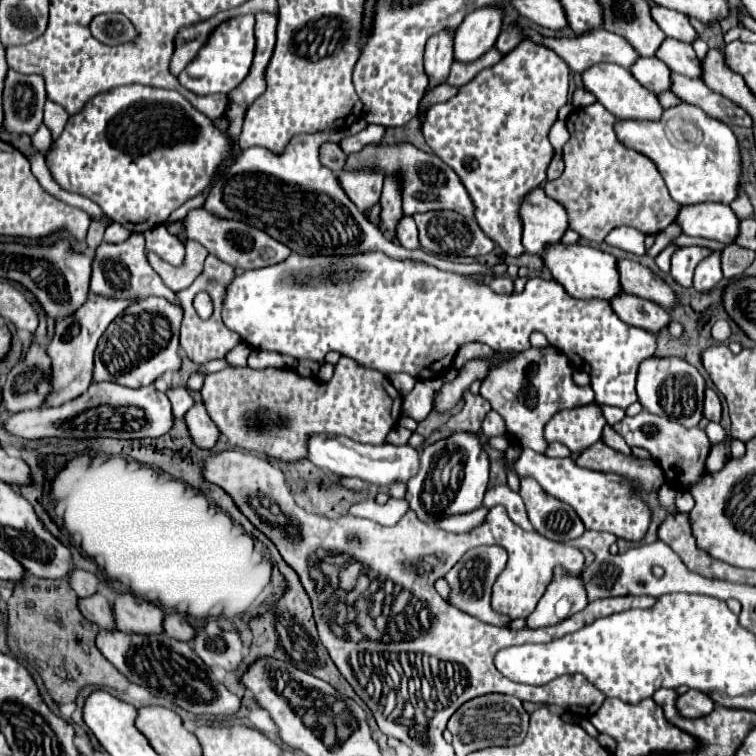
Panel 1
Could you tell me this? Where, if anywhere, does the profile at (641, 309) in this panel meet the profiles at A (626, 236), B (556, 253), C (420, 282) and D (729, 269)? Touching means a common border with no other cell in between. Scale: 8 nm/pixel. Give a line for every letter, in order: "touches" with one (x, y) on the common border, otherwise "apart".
A: apart
B: touches (616, 296)
C: touches (631, 324)
D: apart

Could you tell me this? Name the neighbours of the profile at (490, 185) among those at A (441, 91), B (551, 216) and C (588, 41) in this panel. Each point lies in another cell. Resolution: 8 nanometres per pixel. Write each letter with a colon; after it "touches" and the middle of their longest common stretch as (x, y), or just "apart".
A: touches (441, 102)
B: touches (521, 217)
C: touches (551, 50)

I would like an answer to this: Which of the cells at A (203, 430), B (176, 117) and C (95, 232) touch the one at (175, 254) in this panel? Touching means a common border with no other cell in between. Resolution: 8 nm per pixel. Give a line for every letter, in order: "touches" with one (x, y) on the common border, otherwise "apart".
A: apart
B: touches (153, 226)
C: apart

